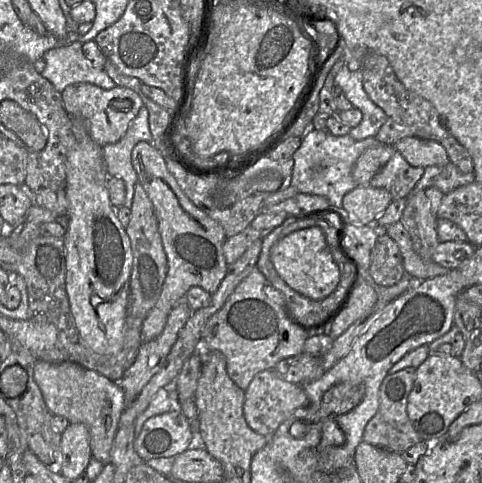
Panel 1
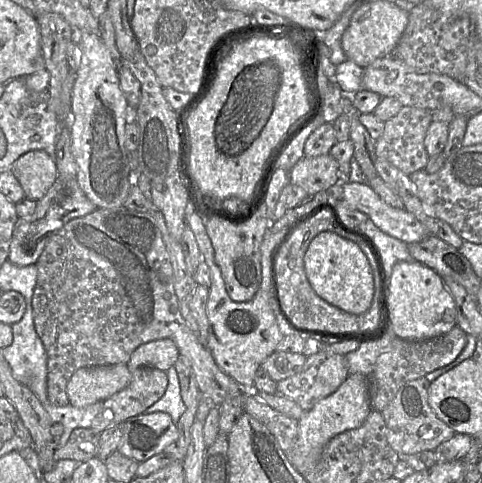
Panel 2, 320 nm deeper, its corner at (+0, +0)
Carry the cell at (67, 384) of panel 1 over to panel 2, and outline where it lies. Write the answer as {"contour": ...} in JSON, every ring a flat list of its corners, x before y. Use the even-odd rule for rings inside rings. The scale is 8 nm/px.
{"contour":[[125,363,78,369,67,383,69,404,83,408,105,401,125,389,131,380,132,372]]}

